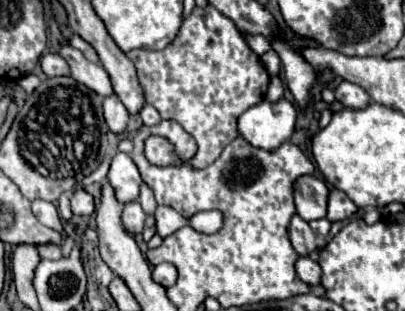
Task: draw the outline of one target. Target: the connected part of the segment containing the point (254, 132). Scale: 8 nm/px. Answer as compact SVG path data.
M262 100L238 118L238 132L252 146L274 152L278 146L288 142L296 128L296 108L288 100L276 104Z

